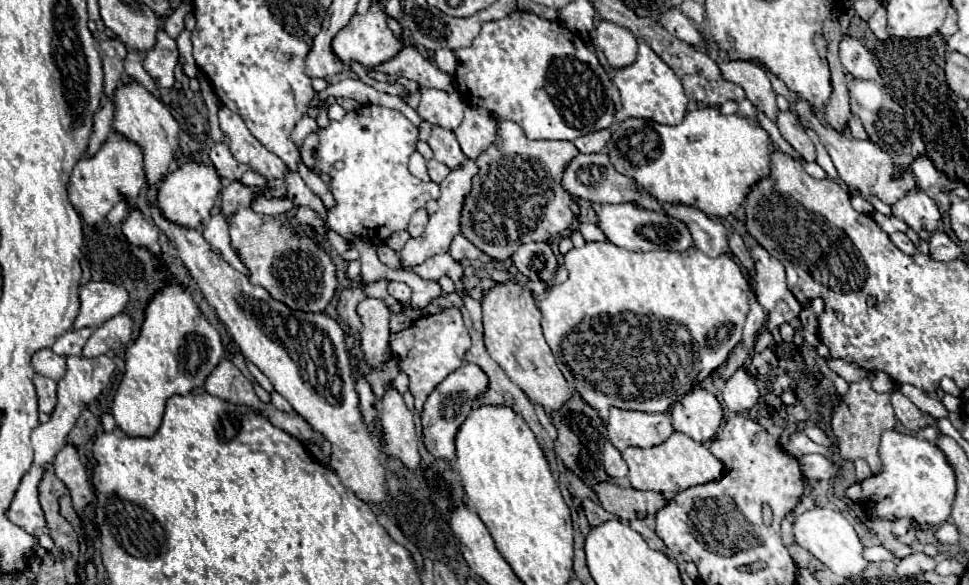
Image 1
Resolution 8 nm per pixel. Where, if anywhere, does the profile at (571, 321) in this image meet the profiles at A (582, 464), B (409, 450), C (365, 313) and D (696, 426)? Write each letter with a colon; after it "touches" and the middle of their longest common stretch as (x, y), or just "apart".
A: touches (590, 406)
B: apart
C: apart
D: touches (681, 397)

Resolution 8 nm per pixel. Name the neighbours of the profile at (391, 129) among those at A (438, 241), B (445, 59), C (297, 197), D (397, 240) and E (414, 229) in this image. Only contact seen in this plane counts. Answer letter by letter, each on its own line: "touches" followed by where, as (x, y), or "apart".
A: touches (439, 192)
B: apart
C: touches (316, 213)
D: touches (393, 233)
E: touches (412, 216)

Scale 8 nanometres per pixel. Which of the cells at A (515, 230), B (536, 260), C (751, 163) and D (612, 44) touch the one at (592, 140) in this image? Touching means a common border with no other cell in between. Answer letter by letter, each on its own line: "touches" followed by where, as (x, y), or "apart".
A: touches (575, 146)
B: apart
C: touches (608, 140)
D: apart

